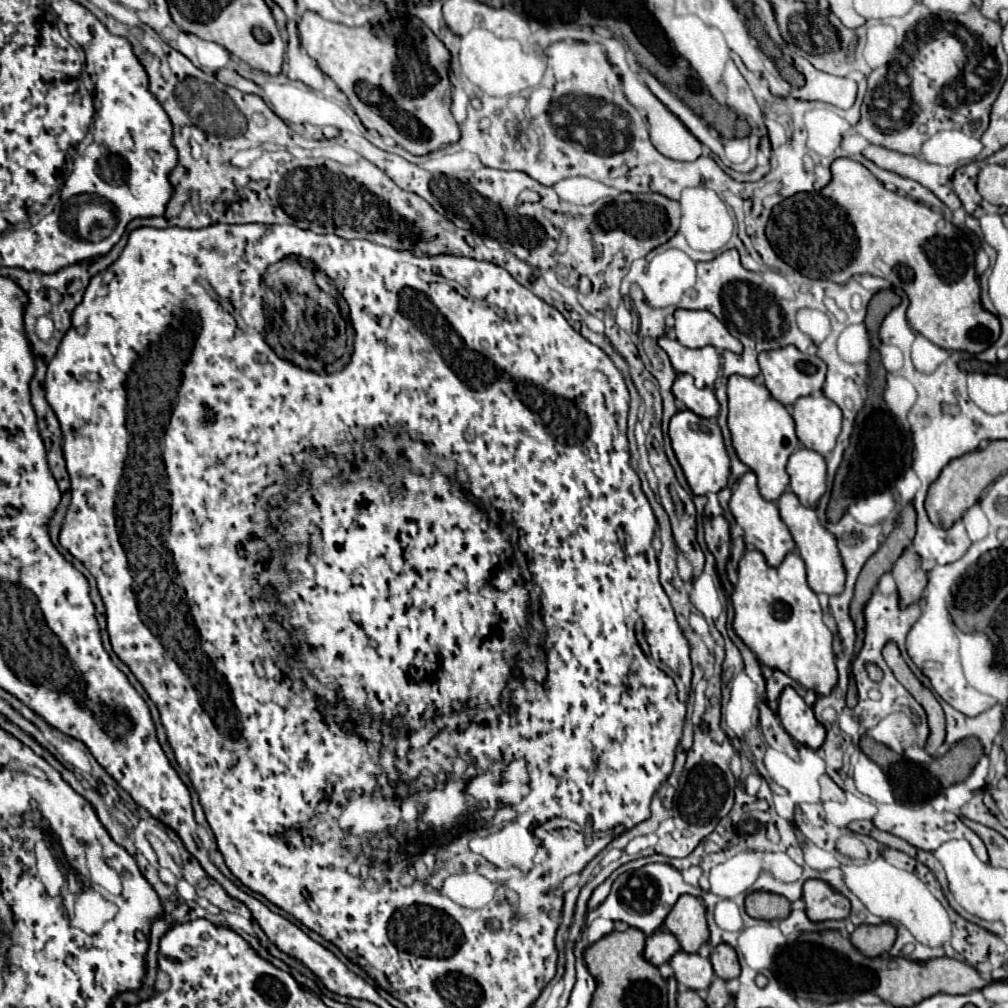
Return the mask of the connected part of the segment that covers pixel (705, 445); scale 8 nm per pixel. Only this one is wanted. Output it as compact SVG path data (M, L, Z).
M684 410L672 416L668 434L670 434L672 450L678 458L678 464L682 466L688 486L692 488L694 494L702 496L702 494L720 492L722 488L726 488L726 482L730 476L730 458L724 448L720 426L714 420L708 420L690 410Z

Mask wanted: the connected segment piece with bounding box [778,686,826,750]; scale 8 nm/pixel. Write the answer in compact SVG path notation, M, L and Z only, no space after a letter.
M784 688L780 694L778 718L786 732L808 748L820 748L826 738L824 726L814 718L812 708L796 694L794 688Z

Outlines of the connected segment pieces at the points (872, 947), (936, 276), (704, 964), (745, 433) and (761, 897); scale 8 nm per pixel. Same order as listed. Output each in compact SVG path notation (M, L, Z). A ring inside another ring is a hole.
M880 924L880 926L858 926L850 934L850 942L854 948L858 948L864 956L876 958L884 956L896 940L896 928L892 924Z
M838 158L832 162L830 166L832 170L832 180L828 182L826 188L822 188L820 192L800 192L800 194L794 194L790 198L786 198L784 202L776 204L772 208L772 214L770 214L770 220L766 224L766 238L770 242L770 246L774 248L774 252L788 264L792 266L794 270L798 270L800 274L804 274L806 278L824 278L824 280L830 280L830 282L846 282L850 280L852 276L856 274L872 274L872 276L880 276L884 280L888 280L894 288L900 288L906 292L910 304L908 304L908 310L906 310L906 318L910 322L910 326L922 334L924 338L928 338L932 344L944 348L944 350L964 350L964 352L970 352L970 354L978 354L986 348L990 348L998 336L1000 336L1000 322L994 314L986 312L980 304L980 286L978 286L978 280L976 280L976 274L974 274L974 248L966 236L964 230L956 228L952 222L944 220L944 216L920 202L914 202L912 198L908 196L900 196L896 192L890 192L882 186L882 182L878 182L868 168L864 168L860 162L856 160L850 160L850 158Z
M676 952L670 958L670 966L674 970L674 978L678 984L690 990L706 990L714 980L714 970L708 958L688 952Z
M738 374L728 378L728 408L728 428L732 432L732 444L738 458L758 476L760 494L766 500L776 502L788 488L786 462L790 454L800 448L792 416L778 400L772 398L766 386Z
M752 892L746 896L746 914L758 920L782 920L790 914L790 902L772 892Z

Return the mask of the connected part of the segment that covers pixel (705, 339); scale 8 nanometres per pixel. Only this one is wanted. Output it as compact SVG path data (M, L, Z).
M676 310L674 330L682 346L704 348L714 346L720 350L730 350L734 354L742 352L742 344L726 330L726 326L712 312L696 310Z

